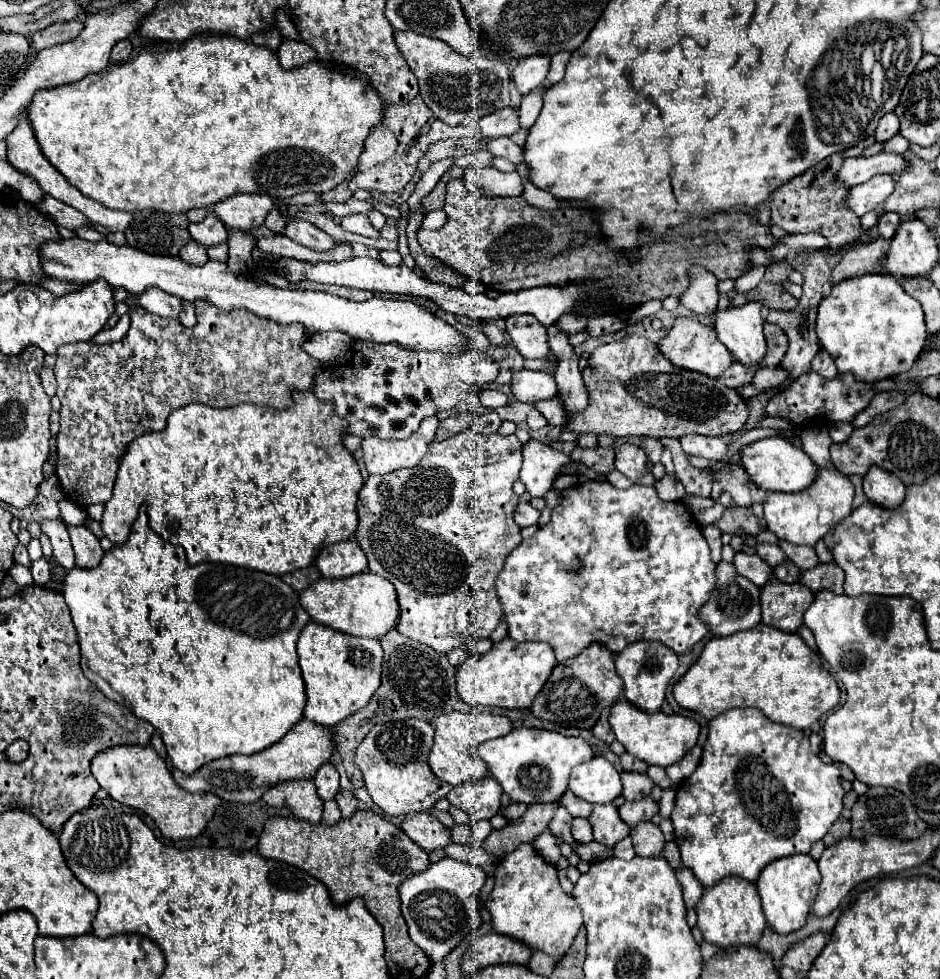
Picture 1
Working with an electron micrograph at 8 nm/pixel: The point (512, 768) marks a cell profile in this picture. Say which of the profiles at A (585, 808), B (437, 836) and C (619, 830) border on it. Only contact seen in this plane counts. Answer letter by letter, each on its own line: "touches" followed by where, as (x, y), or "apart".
A: touches (563, 793)
B: apart
C: apart

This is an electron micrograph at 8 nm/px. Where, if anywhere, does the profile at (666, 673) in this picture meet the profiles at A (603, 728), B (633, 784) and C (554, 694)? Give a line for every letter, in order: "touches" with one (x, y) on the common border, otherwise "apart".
A: apart
B: apart
C: touches (618, 675)

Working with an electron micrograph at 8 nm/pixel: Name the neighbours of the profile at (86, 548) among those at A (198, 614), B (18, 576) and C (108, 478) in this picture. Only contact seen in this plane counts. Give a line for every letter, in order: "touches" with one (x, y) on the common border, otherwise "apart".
A: touches (91, 567)
B: apart
C: apart

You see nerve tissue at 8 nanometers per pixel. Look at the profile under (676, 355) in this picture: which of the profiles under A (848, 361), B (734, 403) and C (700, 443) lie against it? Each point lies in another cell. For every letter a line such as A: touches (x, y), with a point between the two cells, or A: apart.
A: apart
B: touches (680, 367)
C: apart

